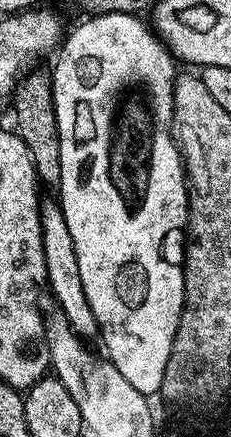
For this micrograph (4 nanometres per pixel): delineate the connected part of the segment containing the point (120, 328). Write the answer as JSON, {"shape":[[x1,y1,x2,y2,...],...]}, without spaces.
{"shape":[[184,284,168,286,156,294,146,296,138,304,154,304,154,306,138,306,138,320,97,320,96,329,99,337,101,339,104,337,104,346,108,349,107,361,112,362,114,368,118,368,118,372,122,372,122,376,126,376,127,382,133,388,138,388,138,392,142,392,145,396,153,396,152,394,156,396,160,394,162,388,166,364,170,360,174,336,178,332,178,320,182,316]]}

